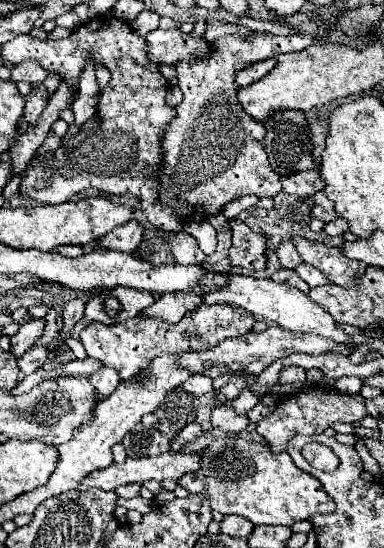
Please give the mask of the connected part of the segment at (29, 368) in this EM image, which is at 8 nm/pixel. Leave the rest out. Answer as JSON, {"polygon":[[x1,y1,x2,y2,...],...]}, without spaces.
{"polygon":[[33,345,23,357,19,357,19,369,23,371,23,375,31,375,35,373,39,367,43,367,43,363,47,361,49,351,43,345]]}

